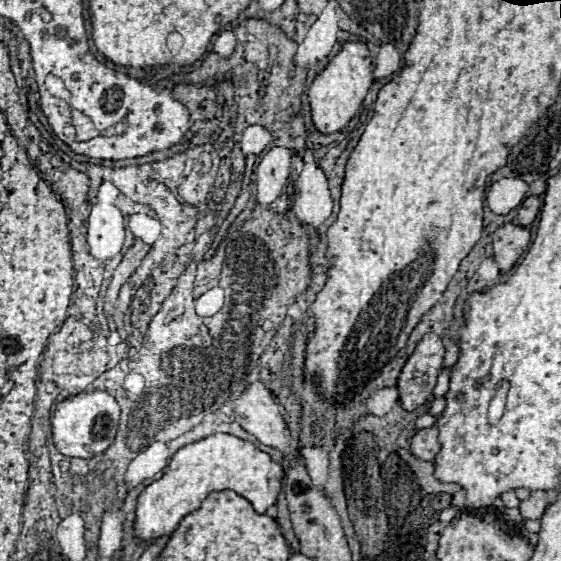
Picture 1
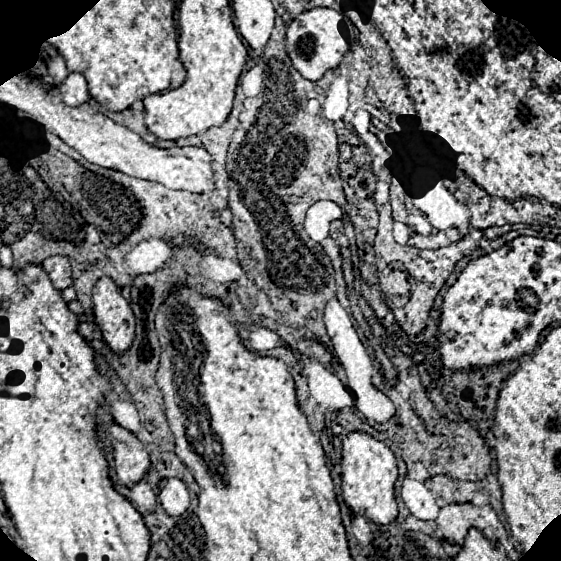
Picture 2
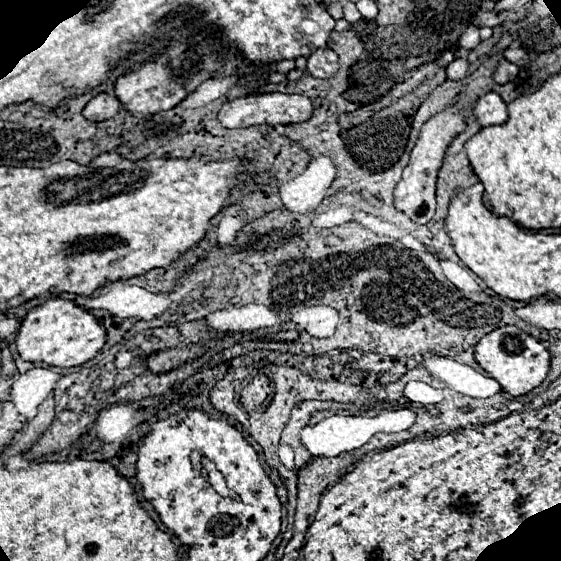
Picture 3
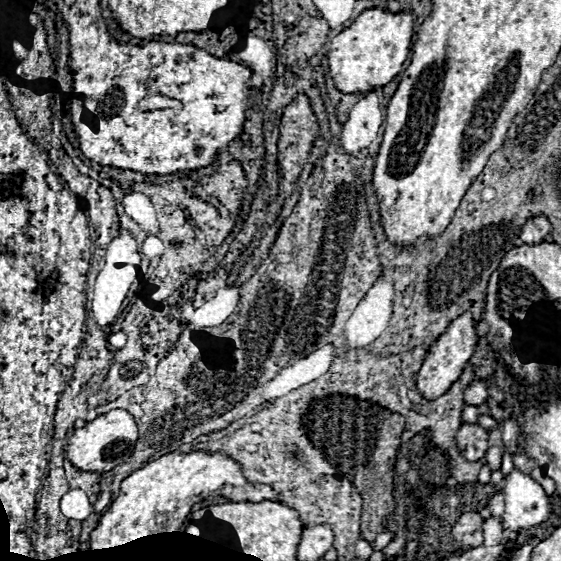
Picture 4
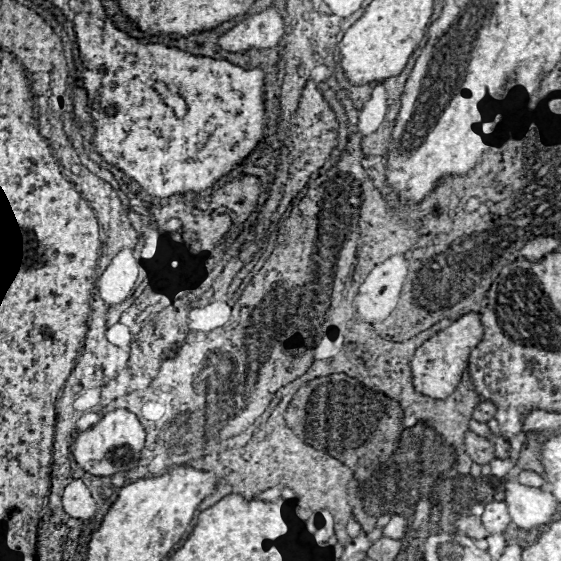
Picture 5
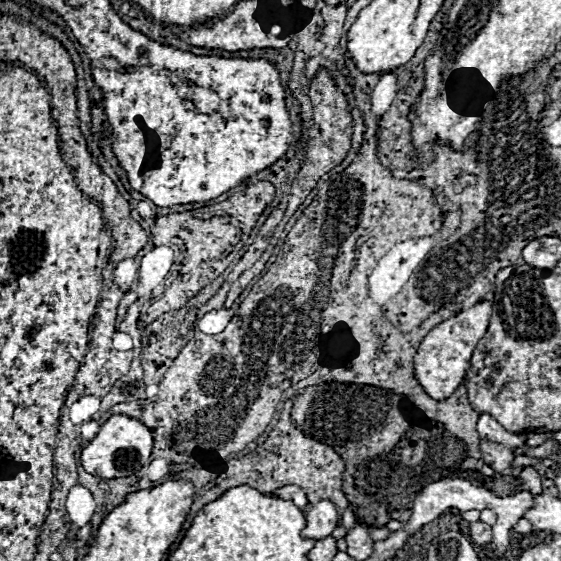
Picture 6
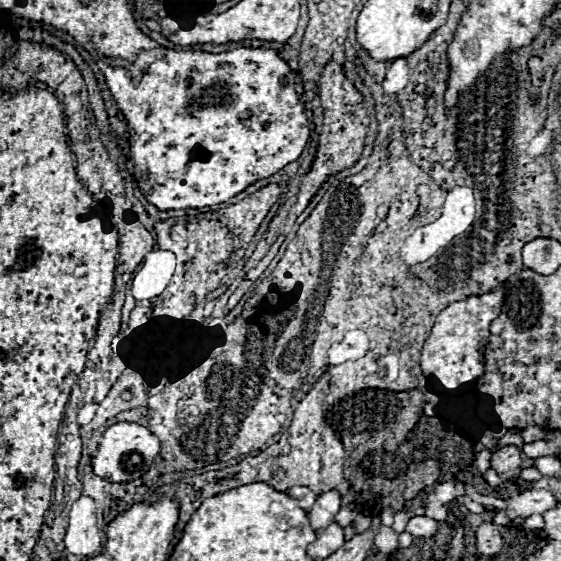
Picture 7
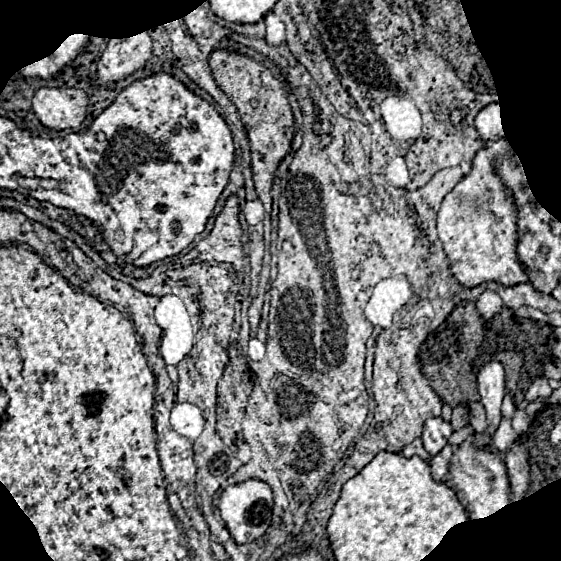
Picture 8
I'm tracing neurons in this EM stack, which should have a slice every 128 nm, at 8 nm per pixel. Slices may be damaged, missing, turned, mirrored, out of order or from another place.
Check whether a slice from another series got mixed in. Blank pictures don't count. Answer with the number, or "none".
none

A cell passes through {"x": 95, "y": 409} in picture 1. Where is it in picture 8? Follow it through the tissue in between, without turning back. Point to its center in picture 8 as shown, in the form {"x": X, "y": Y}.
{"x": 247, "y": 509}

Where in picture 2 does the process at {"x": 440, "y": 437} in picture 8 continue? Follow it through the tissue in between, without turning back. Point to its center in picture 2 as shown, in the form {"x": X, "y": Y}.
{"x": 72, "y": 91}

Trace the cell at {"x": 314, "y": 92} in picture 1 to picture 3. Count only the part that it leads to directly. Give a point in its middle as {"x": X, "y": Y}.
{"x": 58, "y": 332}

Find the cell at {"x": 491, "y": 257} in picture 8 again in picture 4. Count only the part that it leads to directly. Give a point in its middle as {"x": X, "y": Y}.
{"x": 442, "y": 367}

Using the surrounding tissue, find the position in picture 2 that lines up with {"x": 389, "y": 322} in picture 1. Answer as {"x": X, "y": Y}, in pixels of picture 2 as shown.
{"x": 173, "y": 324}

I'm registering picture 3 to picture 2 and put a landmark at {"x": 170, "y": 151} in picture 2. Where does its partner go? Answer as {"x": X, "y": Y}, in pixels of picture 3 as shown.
{"x": 431, "y": 195}

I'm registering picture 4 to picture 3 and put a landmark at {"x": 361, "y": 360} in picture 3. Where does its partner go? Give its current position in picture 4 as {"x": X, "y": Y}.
{"x": 166, "y": 320}

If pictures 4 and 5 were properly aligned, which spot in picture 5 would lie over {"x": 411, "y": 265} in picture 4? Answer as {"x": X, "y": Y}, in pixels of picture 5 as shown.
{"x": 407, "y": 263}

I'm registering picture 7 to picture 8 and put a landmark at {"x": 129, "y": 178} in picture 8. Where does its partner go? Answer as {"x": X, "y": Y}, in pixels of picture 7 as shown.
{"x": 203, "y": 117}

